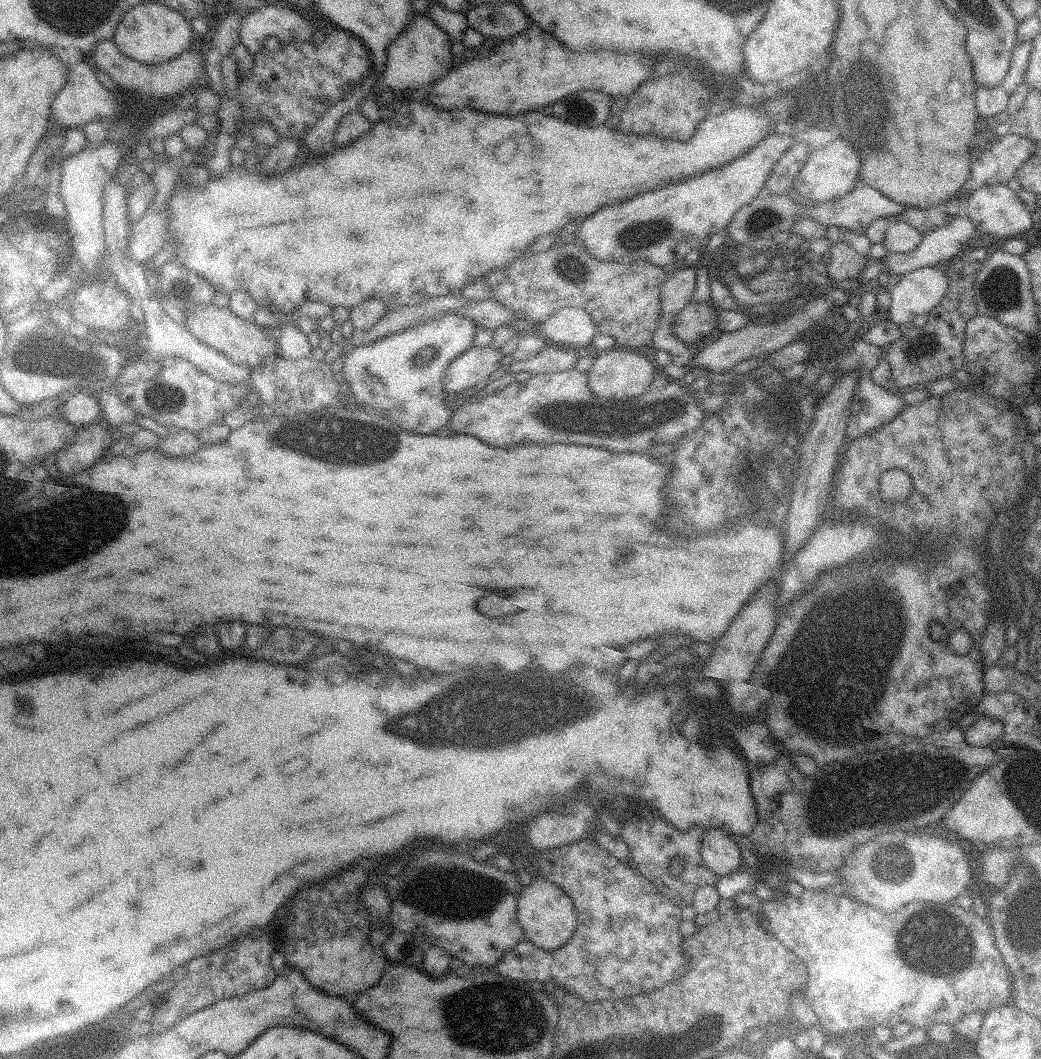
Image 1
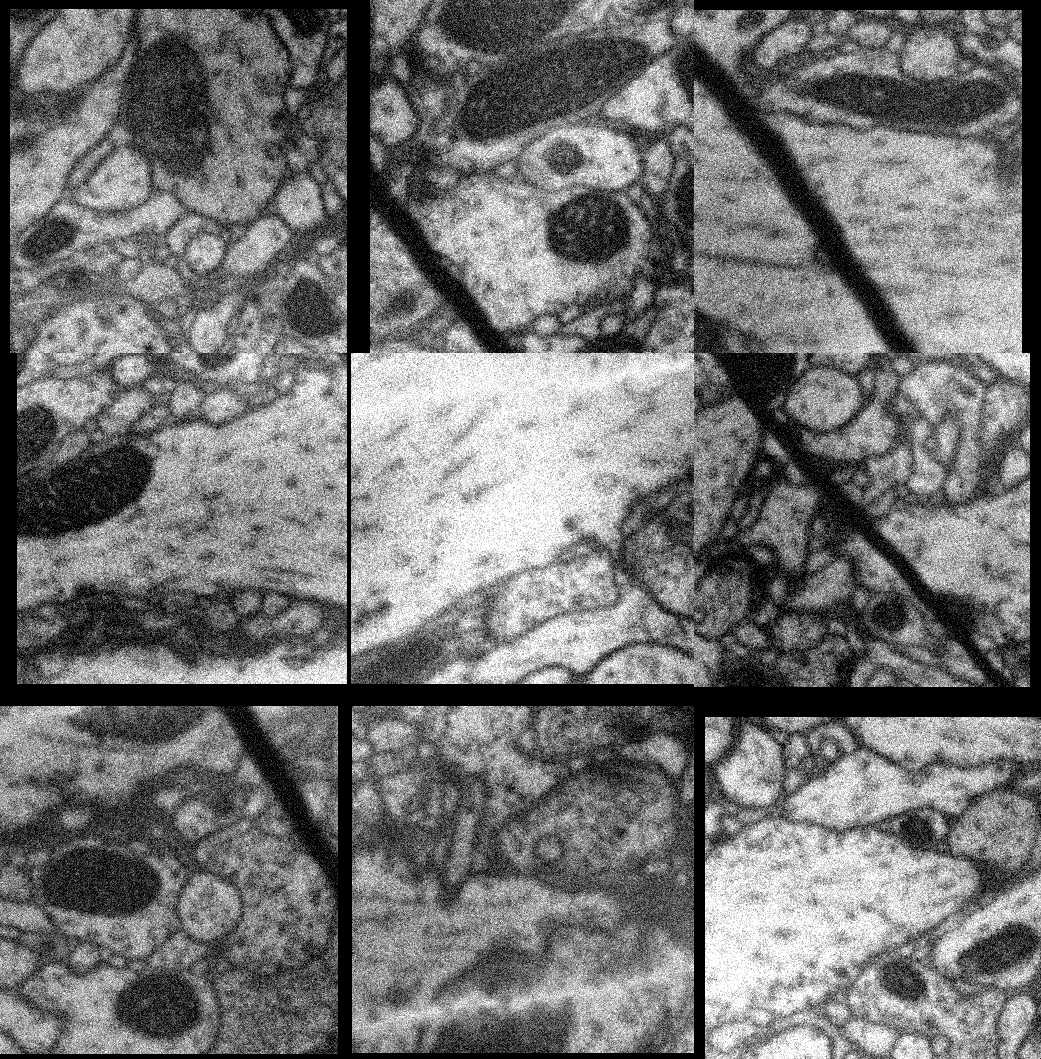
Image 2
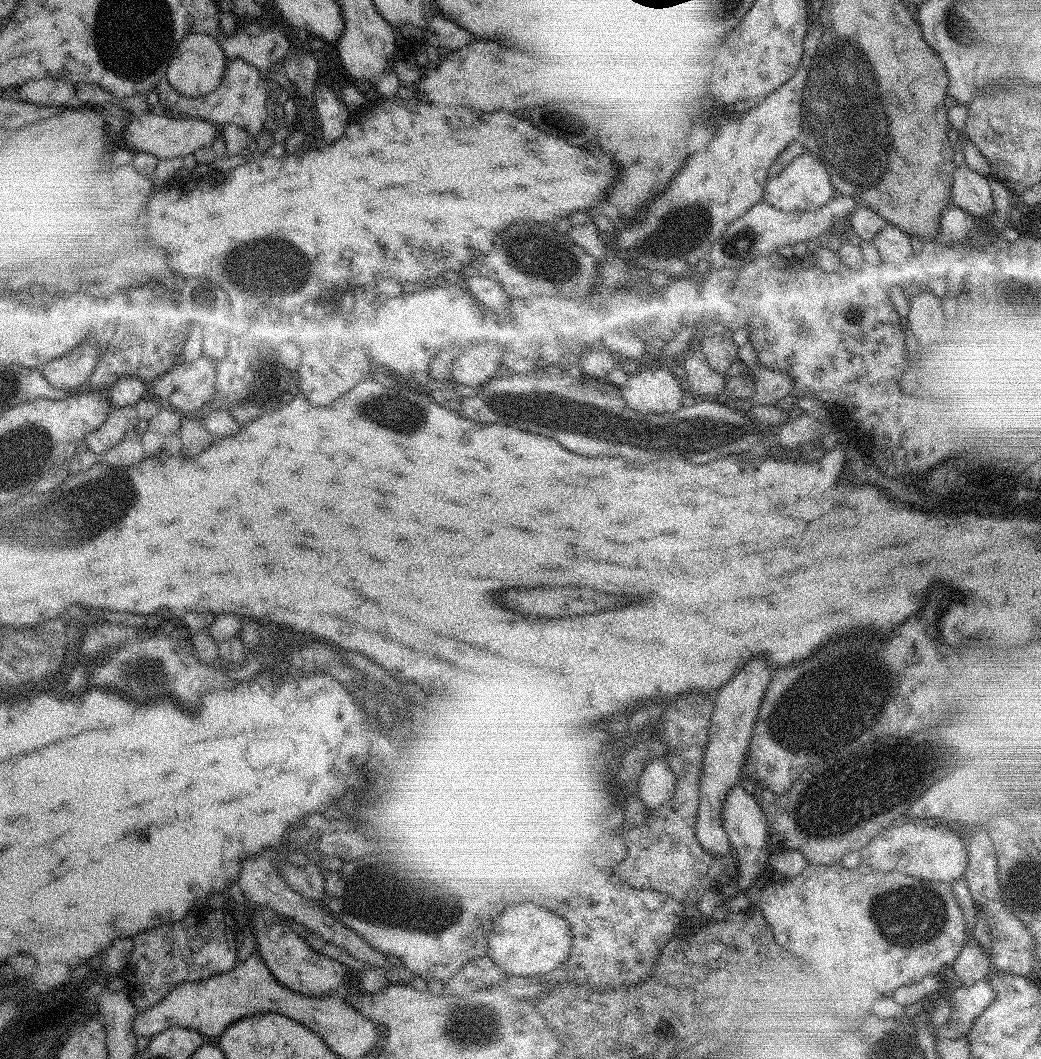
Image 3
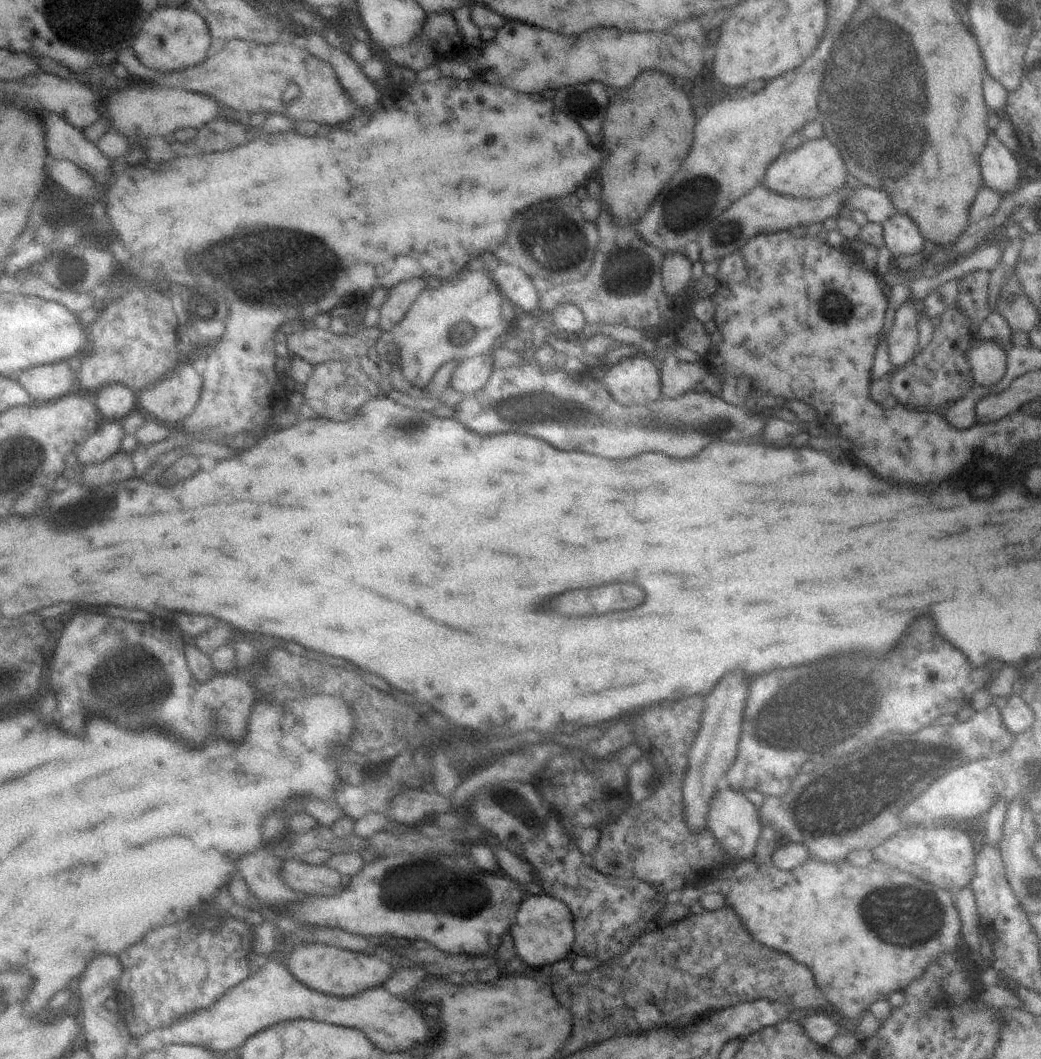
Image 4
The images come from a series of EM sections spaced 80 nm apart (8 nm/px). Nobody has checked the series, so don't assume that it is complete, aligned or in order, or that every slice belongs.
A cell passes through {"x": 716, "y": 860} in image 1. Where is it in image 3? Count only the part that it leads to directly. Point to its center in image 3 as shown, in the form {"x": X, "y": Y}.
{"x": 738, "y": 705}

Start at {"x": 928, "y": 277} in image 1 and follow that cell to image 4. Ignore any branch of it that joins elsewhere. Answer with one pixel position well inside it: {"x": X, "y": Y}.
{"x": 903, "y": 341}

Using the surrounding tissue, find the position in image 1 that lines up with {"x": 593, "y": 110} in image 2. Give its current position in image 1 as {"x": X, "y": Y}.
{"x": 925, "y": 823}

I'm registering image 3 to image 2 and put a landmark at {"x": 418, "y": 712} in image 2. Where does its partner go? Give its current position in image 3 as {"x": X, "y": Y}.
{"x": 807, "y": 360}

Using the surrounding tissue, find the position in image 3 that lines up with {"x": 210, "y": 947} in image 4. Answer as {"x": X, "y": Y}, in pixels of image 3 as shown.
{"x": 204, "y": 932}

